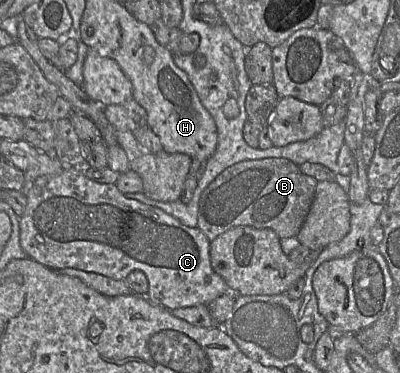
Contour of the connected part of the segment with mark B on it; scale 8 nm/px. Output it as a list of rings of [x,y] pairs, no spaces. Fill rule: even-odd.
[[[267,158],[239,162],[220,173],[202,192],[199,200],[198,224],[209,241],[229,229],[249,226],[271,229],[280,239],[297,237],[313,204],[318,181],[304,174],[300,167],[286,158]]]

